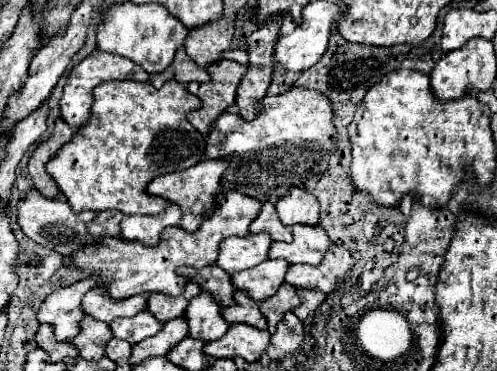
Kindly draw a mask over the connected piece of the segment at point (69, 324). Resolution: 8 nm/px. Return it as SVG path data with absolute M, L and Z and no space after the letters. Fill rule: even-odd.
M88 276L80 282L74 282L72 286L58 288L52 292L40 306L36 320L46 322L54 328L56 340L68 340L78 334L78 322L82 320L80 302L88 290L96 286L96 278Z

